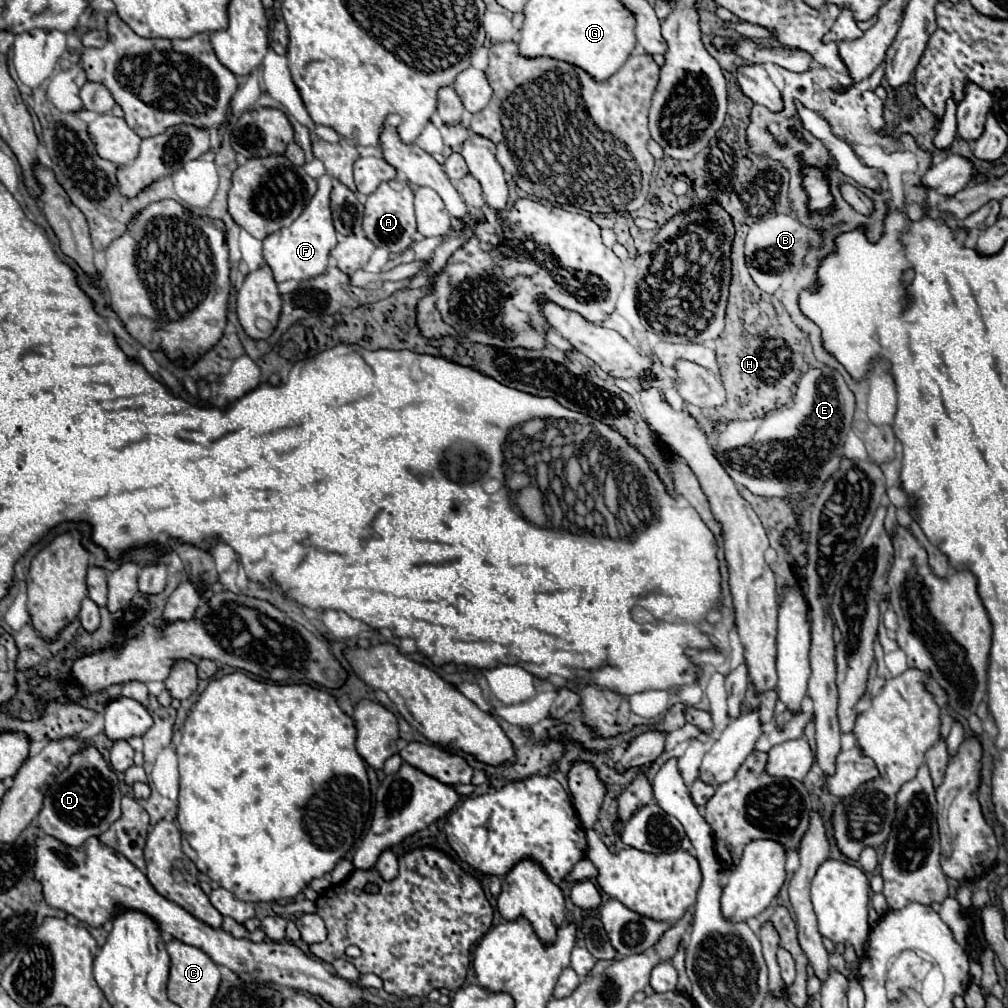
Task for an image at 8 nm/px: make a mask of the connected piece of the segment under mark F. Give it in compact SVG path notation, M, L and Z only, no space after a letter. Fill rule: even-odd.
M328 174L318 178L318 192L304 208L304 212L288 226L264 238L264 262L270 266L276 282L286 280L308 280L320 276L328 264L328 252L336 246L336 230L330 214L330 190L332 178Z

